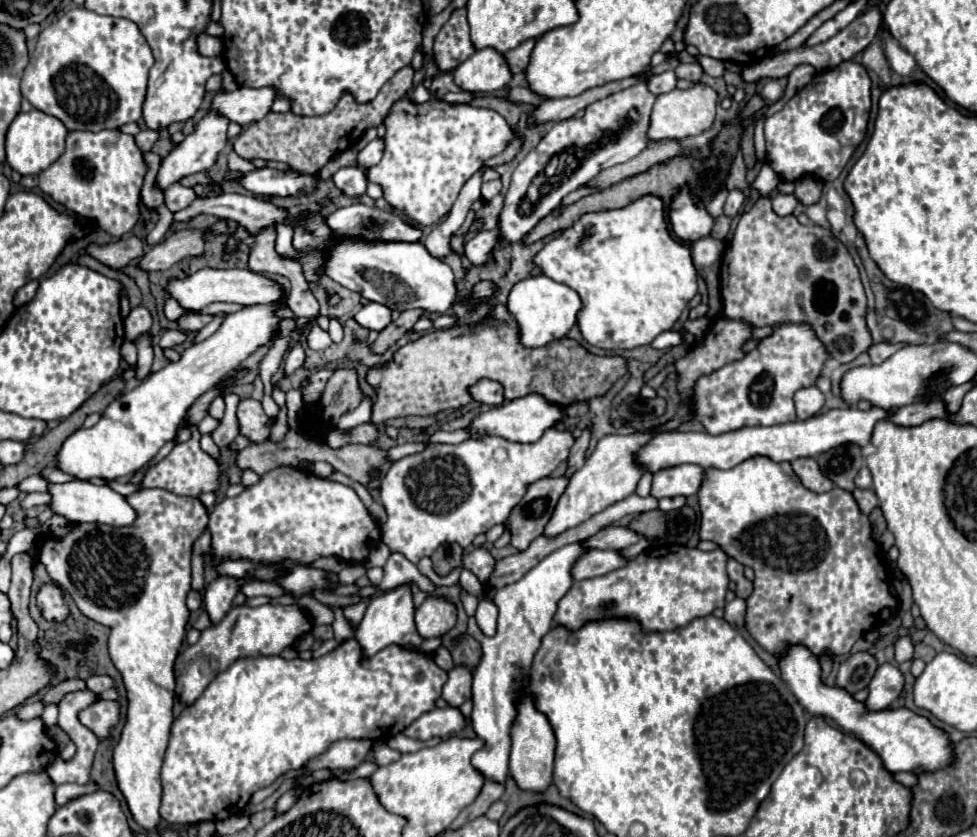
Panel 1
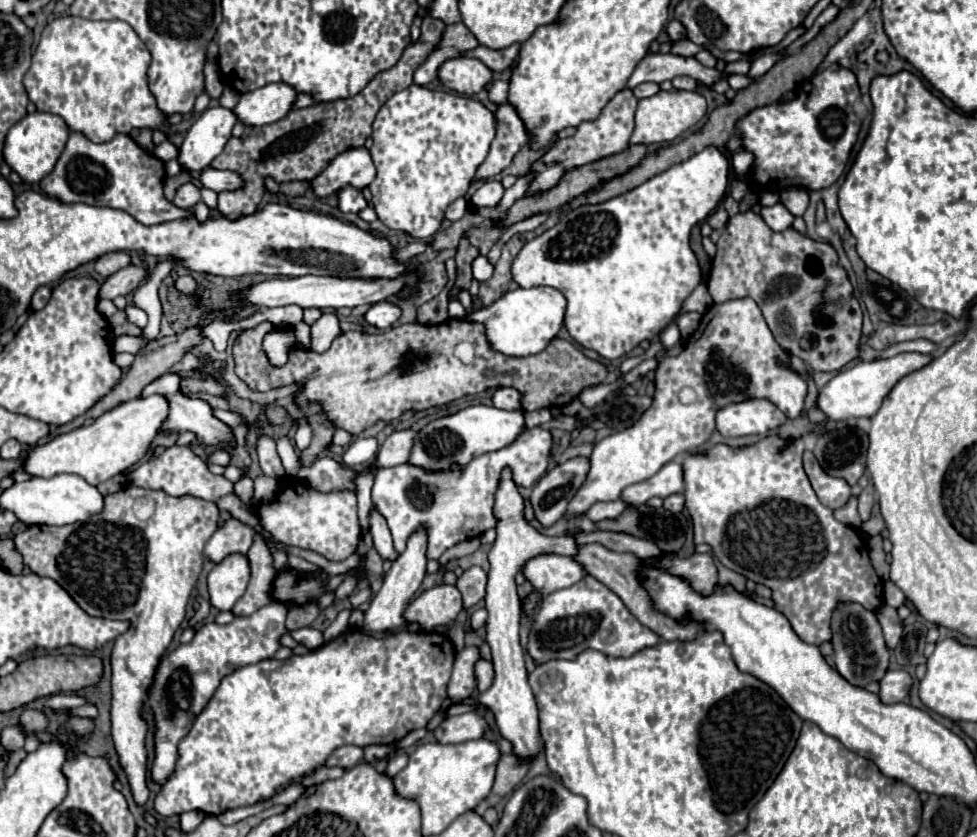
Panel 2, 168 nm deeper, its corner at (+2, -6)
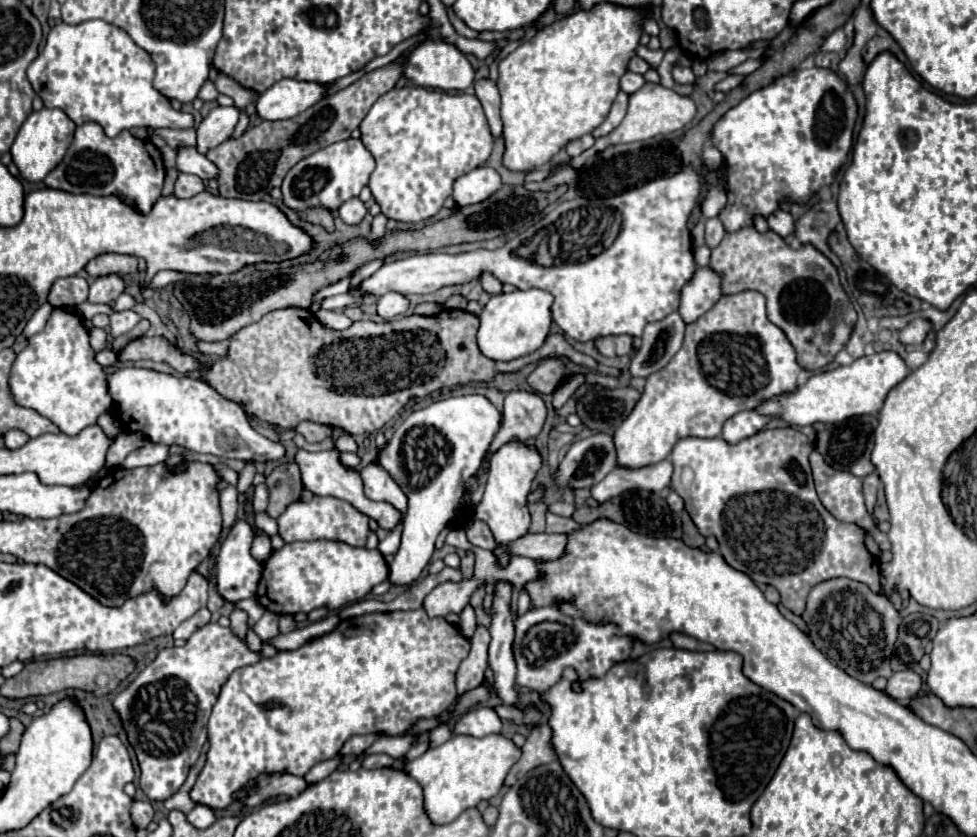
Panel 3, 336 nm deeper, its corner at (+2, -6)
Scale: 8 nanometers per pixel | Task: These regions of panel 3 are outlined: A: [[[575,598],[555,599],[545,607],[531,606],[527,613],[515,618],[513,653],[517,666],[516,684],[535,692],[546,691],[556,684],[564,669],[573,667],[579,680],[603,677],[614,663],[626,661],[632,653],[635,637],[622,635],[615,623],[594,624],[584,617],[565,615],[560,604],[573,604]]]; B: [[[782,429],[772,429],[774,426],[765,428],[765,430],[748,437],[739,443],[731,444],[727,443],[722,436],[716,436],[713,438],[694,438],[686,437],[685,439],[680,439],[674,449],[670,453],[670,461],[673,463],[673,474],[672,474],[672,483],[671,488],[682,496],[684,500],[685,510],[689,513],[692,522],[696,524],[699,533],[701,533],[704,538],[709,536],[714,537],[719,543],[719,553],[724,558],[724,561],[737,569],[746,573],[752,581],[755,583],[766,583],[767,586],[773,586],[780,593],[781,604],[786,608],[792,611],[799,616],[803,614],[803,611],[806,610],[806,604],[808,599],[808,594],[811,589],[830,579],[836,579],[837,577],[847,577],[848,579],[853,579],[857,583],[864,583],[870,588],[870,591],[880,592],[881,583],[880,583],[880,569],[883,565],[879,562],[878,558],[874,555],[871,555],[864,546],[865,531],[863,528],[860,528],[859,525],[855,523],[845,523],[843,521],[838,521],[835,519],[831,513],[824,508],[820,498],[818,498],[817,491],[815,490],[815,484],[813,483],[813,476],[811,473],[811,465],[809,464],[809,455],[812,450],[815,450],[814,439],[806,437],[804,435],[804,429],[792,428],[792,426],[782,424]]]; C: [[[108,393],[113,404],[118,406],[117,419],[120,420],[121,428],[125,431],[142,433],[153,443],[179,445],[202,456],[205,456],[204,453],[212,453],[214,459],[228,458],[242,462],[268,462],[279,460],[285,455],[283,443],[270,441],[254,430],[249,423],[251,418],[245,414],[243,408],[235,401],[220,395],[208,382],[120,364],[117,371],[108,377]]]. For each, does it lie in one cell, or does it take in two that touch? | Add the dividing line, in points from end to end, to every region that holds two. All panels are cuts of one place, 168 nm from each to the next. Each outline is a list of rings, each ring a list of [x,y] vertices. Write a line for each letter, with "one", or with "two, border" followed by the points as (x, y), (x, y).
A: one
B: one
C: one

